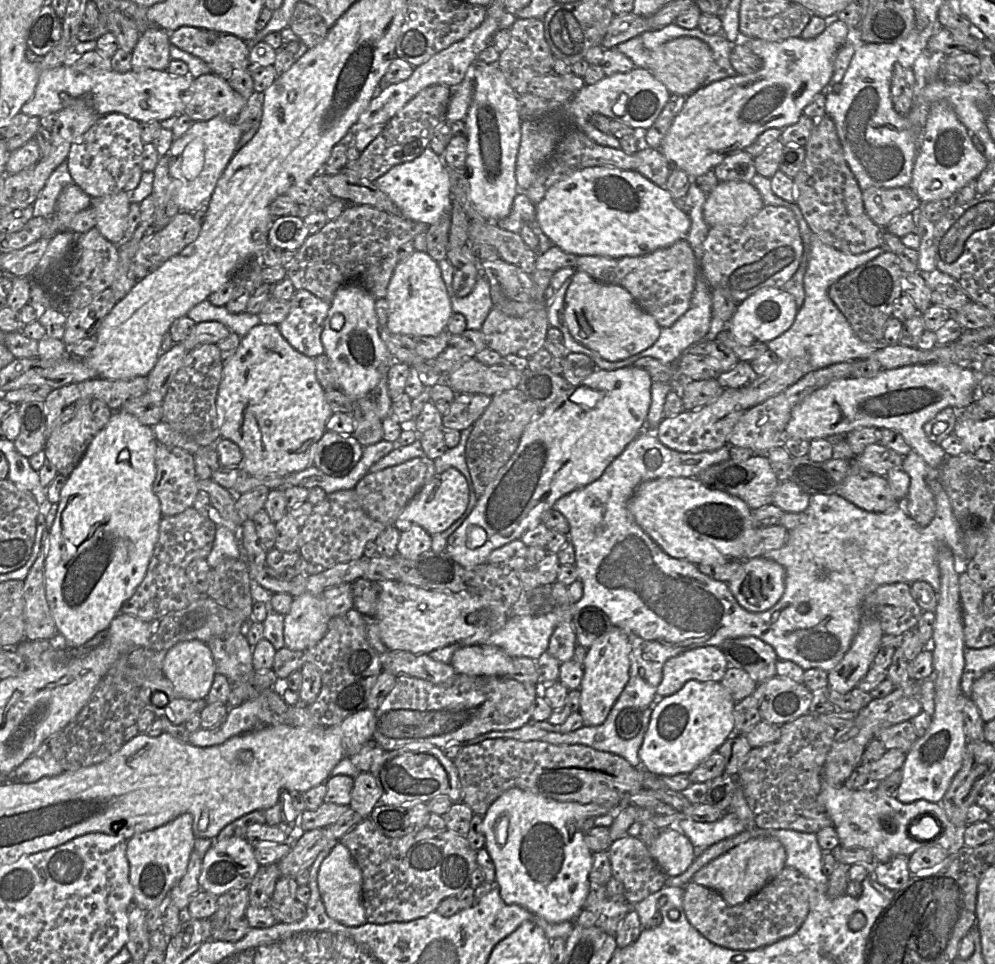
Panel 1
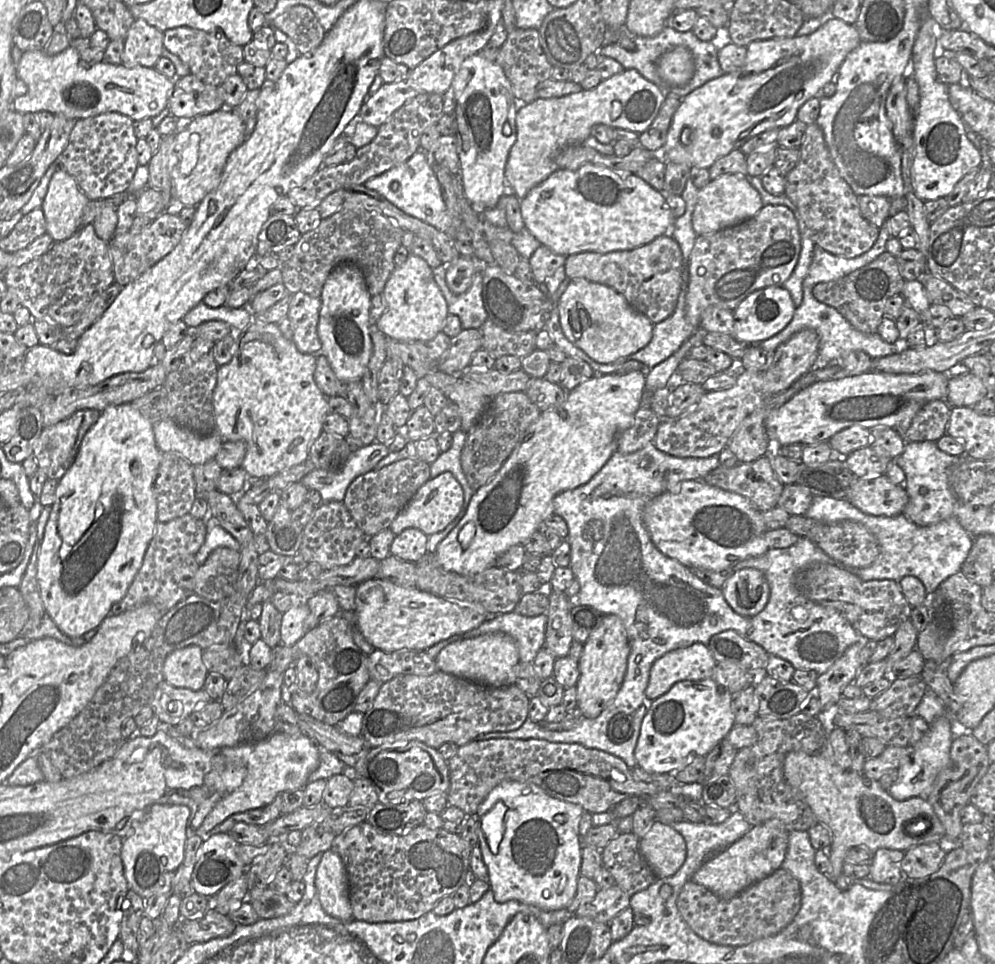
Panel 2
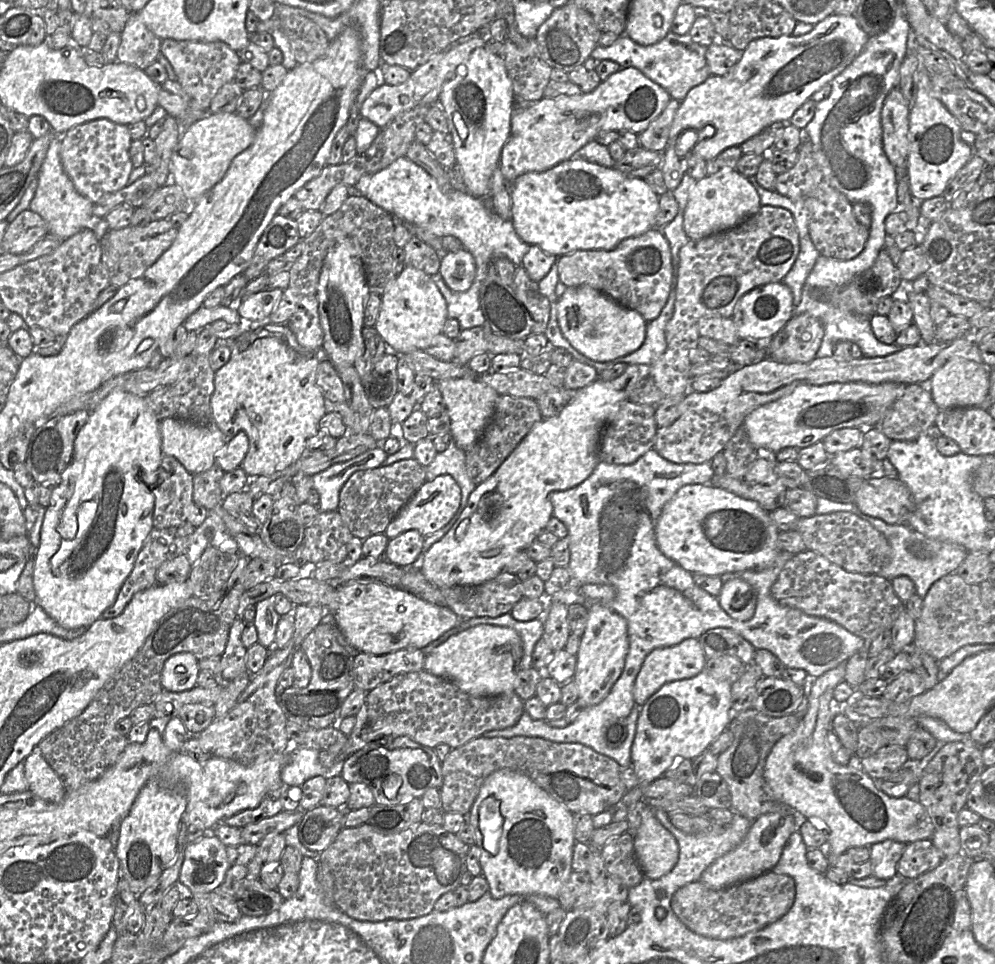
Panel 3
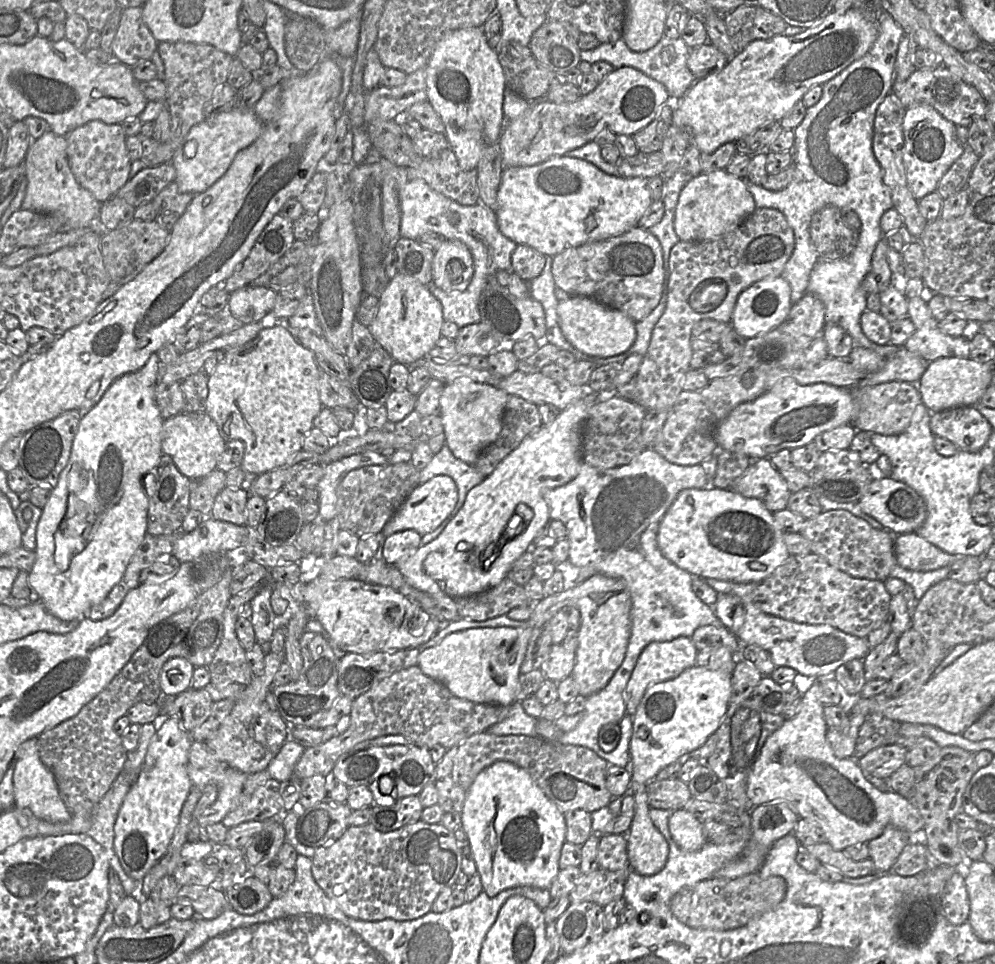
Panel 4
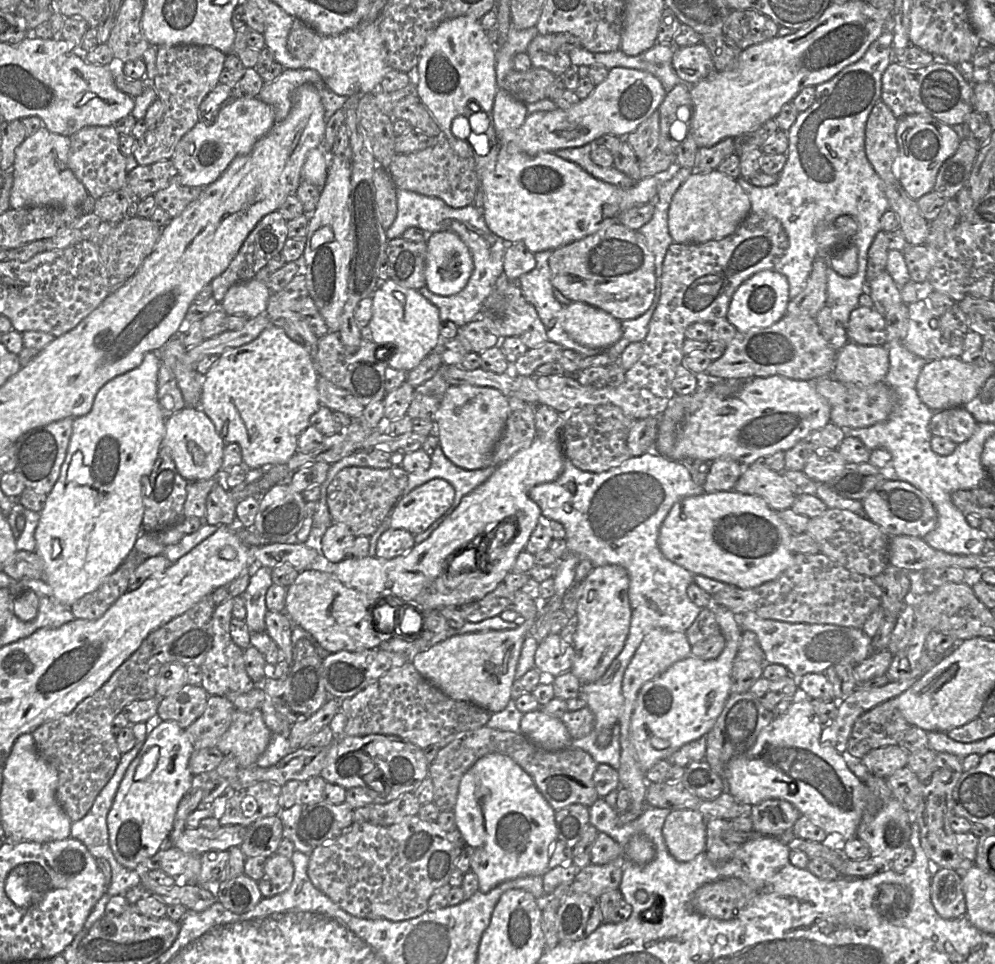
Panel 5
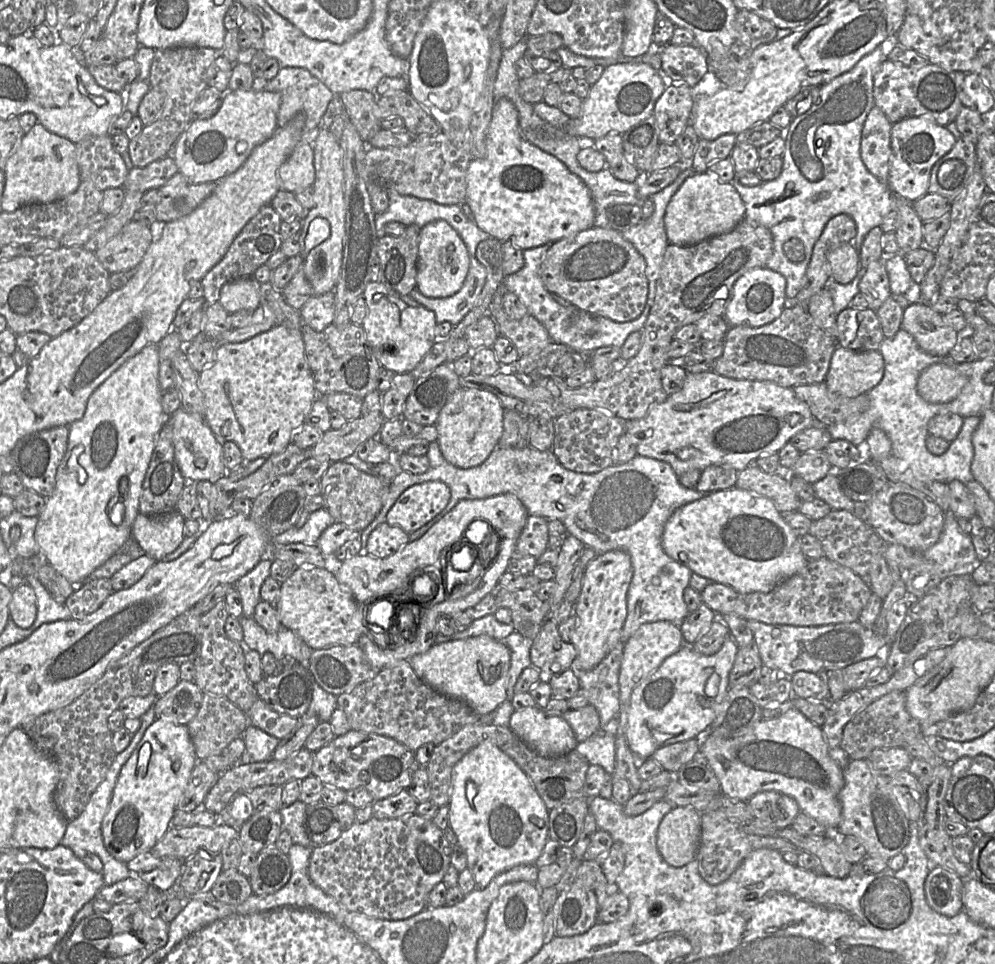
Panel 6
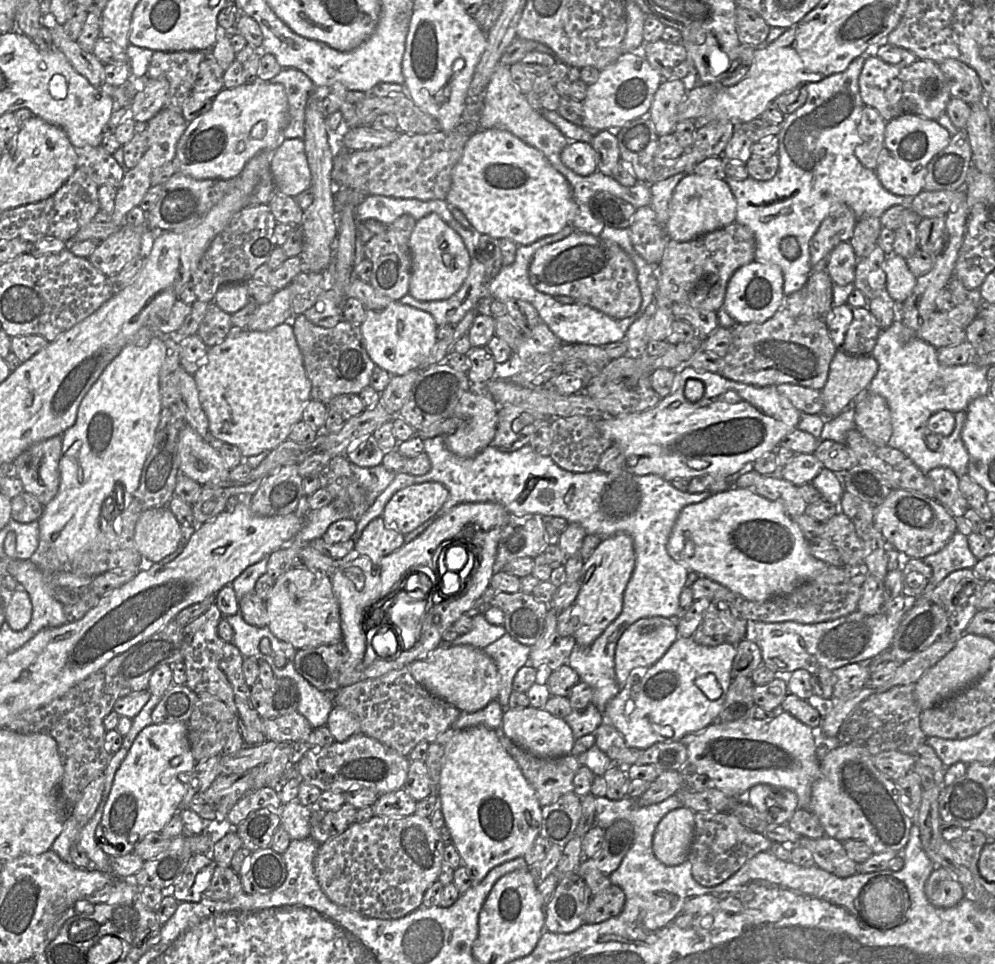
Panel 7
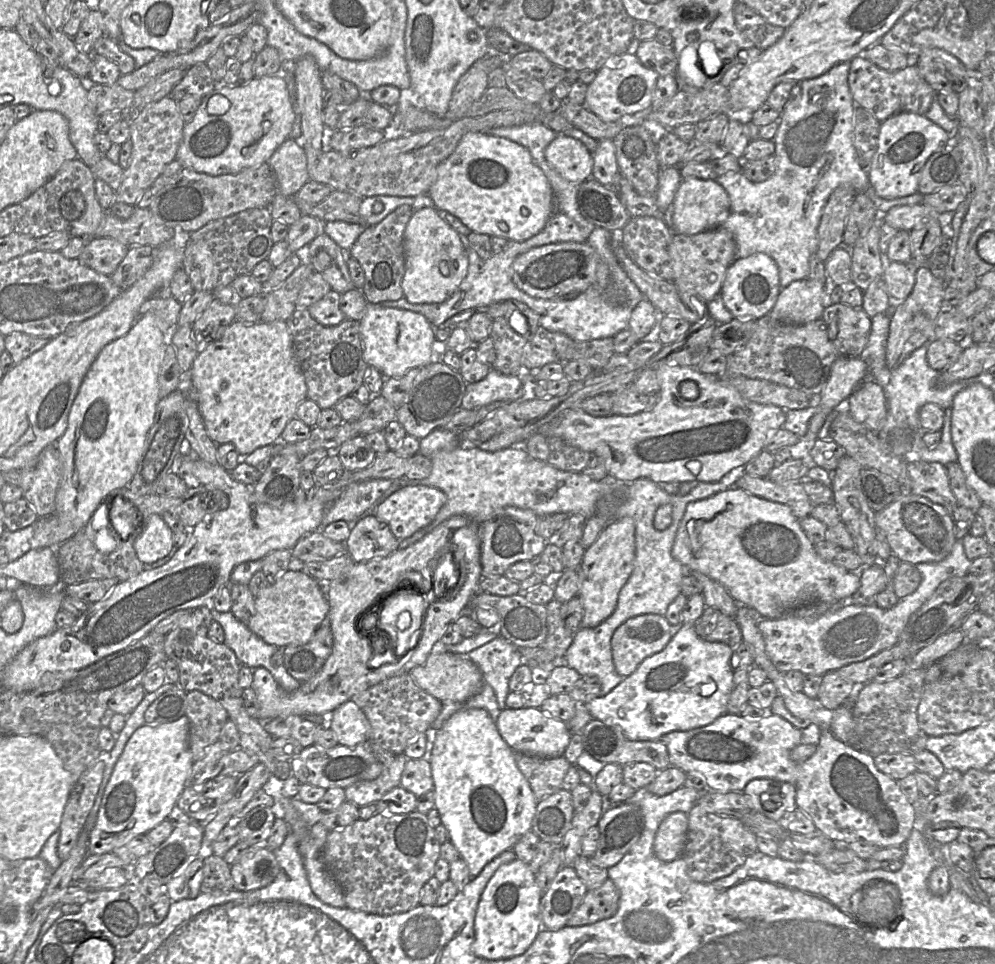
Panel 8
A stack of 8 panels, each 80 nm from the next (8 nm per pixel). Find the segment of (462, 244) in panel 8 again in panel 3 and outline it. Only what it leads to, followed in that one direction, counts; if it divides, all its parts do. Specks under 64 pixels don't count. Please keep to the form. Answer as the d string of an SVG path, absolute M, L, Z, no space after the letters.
M466 249L448 252L441 258L439 273L451 290L464 292L475 278L475 259Z

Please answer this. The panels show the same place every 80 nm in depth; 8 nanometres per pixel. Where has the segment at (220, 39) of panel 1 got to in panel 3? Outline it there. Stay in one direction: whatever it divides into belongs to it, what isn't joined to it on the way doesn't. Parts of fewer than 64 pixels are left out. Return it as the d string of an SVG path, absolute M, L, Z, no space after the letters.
M166 38L161 41L160 51L171 63L176 80L189 97L186 112L174 117L179 125L179 139L196 121L210 116L209 106L218 90L227 82L234 80L237 69L242 62L239 53L222 41L200 42Z

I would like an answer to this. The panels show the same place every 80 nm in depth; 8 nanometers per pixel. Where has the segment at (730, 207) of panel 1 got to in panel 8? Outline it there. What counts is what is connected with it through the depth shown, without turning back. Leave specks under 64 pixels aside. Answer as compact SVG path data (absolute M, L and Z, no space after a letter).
M683 179L671 203L671 229L675 234L694 235L720 227L730 212L725 189L715 180Z

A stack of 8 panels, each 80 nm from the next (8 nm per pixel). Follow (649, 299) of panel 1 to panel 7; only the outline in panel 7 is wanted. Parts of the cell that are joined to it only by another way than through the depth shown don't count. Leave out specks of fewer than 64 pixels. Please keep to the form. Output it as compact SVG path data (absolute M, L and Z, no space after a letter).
M576 231L537 250L529 266L529 280L539 292L569 296L614 319L631 317L641 306L637 270L630 256L618 244L584 232Z

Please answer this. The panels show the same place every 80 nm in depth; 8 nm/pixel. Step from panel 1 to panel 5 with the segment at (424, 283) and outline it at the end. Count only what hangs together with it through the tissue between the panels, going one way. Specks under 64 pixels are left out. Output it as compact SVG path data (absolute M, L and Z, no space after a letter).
M390 279L376 289L372 300L372 318L367 328L379 347L379 356L387 356L386 362L391 368L404 372L413 370L441 342L439 309L418 290L402 287Z

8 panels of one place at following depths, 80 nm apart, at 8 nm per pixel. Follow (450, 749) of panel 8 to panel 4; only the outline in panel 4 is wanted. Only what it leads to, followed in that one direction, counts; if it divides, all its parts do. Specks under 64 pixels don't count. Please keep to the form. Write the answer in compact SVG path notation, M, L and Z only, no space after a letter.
M497 761L481 771L467 793L461 820L469 839L483 891L489 897L517 886L549 889L560 871L559 859L566 841L566 822L564 813L545 795L526 770L507 761Z

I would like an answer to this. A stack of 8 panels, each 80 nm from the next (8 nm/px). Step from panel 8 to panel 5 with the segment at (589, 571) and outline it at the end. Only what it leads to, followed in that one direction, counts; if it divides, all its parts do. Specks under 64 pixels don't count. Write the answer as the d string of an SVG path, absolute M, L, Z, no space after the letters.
M619 565L597 566L578 586L573 664L570 671L581 684L599 680L622 651L631 622L629 575Z

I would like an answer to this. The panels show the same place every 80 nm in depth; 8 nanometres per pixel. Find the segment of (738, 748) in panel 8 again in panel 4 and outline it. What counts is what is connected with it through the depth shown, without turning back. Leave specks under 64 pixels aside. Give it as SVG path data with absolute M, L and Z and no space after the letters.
M819 681L802 696L799 712L766 740L760 756L753 764L747 779L747 796L753 806L769 802L786 802L801 818L816 823L824 832L826 842L835 850L844 850L856 843L868 843L882 834L888 825L893 825L910 835L910 841L923 835L924 821L915 804L890 791L881 792L873 786L853 758L835 756L826 740L828 726L824 719L824 704Z

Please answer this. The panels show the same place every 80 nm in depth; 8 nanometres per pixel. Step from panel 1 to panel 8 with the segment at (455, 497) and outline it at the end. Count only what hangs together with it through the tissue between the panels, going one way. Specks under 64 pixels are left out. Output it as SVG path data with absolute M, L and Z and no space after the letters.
M406 482L376 506L375 516L403 540L428 526L446 502L442 490Z

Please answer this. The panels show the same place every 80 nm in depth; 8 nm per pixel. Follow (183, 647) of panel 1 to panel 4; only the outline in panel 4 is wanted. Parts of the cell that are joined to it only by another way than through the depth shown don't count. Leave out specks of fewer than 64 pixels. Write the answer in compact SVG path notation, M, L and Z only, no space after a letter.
M182 657L165 662L160 672L160 688L163 696L175 697L191 687L195 667Z

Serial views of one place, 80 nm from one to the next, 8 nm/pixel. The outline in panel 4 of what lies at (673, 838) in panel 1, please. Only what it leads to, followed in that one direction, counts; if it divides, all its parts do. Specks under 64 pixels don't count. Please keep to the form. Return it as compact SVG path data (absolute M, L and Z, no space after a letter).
M646 789L634 792L635 814L627 833L627 854L632 870L644 876L659 873L666 865L669 845L650 816Z

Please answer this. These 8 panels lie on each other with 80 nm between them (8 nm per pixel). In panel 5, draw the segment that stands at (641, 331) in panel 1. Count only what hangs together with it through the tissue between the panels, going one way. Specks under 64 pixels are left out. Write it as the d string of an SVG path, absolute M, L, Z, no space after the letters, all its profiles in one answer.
M583 302L563 306L563 328L574 341L588 347L609 347L622 336L618 319Z

